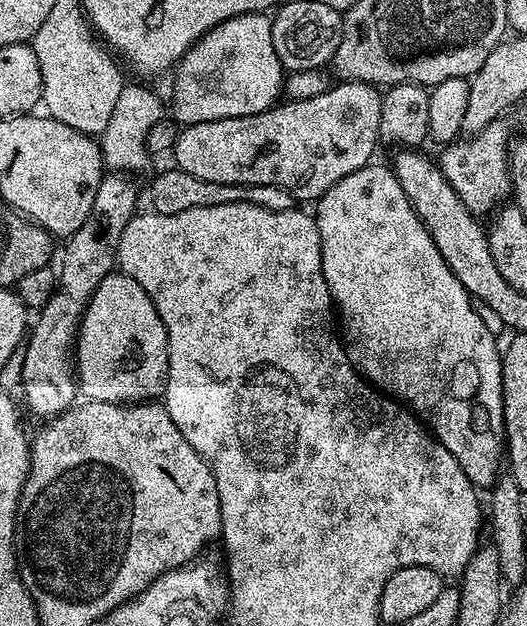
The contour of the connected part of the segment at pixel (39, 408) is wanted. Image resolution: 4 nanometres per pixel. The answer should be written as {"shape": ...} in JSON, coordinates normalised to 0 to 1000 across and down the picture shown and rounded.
{"shape":[[[205,273],[184,300],[184,316],[176,316],[176,335],[169,348],[161,348],[154,367],[125,379],[127,398],[120,403],[120,423],[108,428],[104,468],[72,500],[74,513],[68,518],[65,513],[40,562],[40,626],[51,631],[51,645],[66,665],[102,668],[144,644],[146,609],[139,564],[142,540],[150,535],[150,511],[184,457],[192,457],[209,435],[220,433],[226,388],[237,361],[258,343],[256,324],[264,319],[264,300],[249,288],[254,286],[247,280]]]}

